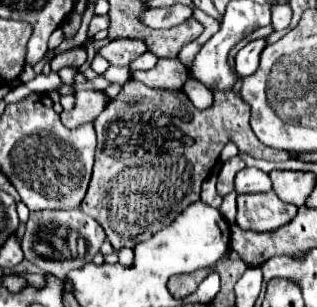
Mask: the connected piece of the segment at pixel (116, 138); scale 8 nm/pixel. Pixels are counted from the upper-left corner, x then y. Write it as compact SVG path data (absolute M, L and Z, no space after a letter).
M128 82L94 120L94 124L98 134L96 164L80 210L102 224L114 250L120 250L122 246L134 248L140 240L146 240L160 228L168 226L186 206L200 200L200 184L214 168L226 142L234 140L238 150L250 154L252 158L272 162L284 162L290 158L286 150L266 148L258 142L250 128L250 106L246 106L240 94L232 90L226 94L214 94L214 104L208 110L196 110L182 90L154 90L142 82Z

